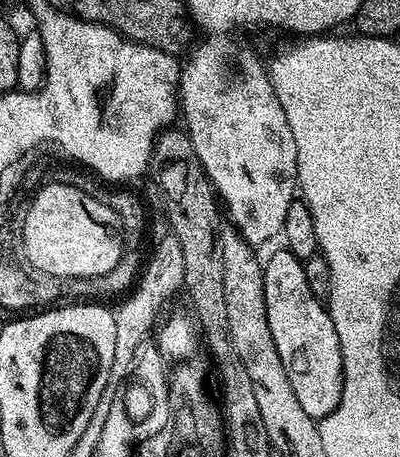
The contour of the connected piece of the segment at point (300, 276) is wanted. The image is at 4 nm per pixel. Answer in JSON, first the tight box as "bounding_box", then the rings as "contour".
{"bounding_box":[262,248,342,420],"contour":[[[279,248],[270,259],[265,259],[262,268],[264,308],[268,328],[272,328],[272,340],[276,340],[284,372],[288,372],[288,380],[292,384],[292,392],[296,392],[296,400],[300,400],[304,412],[320,420],[340,404],[342,353],[336,324],[332,324],[332,316],[324,302],[308,288],[303,263],[303,259],[285,248]]]}

